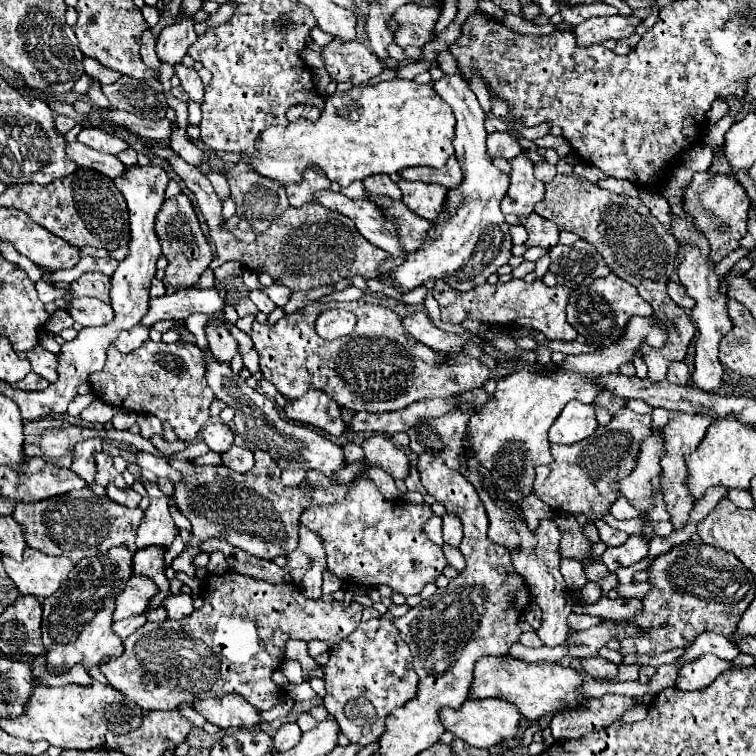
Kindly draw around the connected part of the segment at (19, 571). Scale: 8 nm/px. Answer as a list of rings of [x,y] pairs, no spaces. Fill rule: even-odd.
[[[31,547],[25,549],[23,561],[3,557],[3,567],[7,575],[15,581],[21,595],[49,597],[59,589],[59,583],[73,569],[71,559],[67,557],[49,557]]]

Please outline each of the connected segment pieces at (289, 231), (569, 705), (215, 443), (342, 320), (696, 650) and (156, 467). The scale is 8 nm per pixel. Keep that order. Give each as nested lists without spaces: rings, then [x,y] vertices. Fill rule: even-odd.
[[[317,203],[287,207],[283,217],[277,217],[269,229],[259,233],[257,239],[249,245],[237,241],[229,231],[236,226],[236,218],[239,217],[233,215],[228,219],[221,231],[211,231],[217,253],[209,265],[211,269],[219,267],[225,261],[239,261],[255,273],[271,275],[275,283],[283,283],[291,291],[307,291],[355,275],[361,275],[363,279],[375,279],[379,275],[379,265],[387,261],[387,253],[363,239],[349,217],[331,213]]]
[[[483,657],[475,665],[475,681],[471,685],[473,699],[497,697],[517,705],[519,713],[531,721],[539,721],[545,715],[555,715],[567,709],[581,709],[587,697],[579,691],[583,685],[583,673],[561,667],[559,663],[527,663],[515,657]]]
[[[211,421],[201,431],[201,435],[203,435],[203,441],[209,445],[209,449],[215,453],[225,453],[233,445],[233,437],[235,437],[233,431],[221,421]]]
[[[327,309],[317,319],[317,333],[325,341],[333,341],[353,333],[356,321],[356,316],[345,309]]]
[[[703,633],[699,635],[689,649],[685,649],[685,659],[697,659],[705,653],[713,653],[723,659],[735,659],[739,655],[739,647],[729,641],[729,637],[715,635],[715,633]]]
[[[137,453],[137,465],[155,473],[157,477],[169,479],[171,483],[179,483],[183,479],[177,469],[173,469],[169,463],[165,463],[163,459],[159,459],[155,455],[149,455],[149,453]]]

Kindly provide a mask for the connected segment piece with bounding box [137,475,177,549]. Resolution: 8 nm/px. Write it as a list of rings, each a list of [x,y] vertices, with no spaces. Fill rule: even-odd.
[[[141,475],[137,477],[137,481],[141,481],[145,485],[147,497],[151,499],[149,507],[145,509],[145,517],[137,529],[137,547],[139,549],[149,547],[149,545],[169,547],[177,535],[177,527],[169,515],[167,497],[157,487],[157,483],[153,483]]]

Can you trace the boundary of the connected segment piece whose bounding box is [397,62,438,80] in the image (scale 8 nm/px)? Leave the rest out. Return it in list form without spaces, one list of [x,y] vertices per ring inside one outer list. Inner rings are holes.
[[[435,62],[408,63],[404,67],[399,68],[399,75],[397,78],[413,80],[415,76],[428,71],[432,65],[438,66]]]

